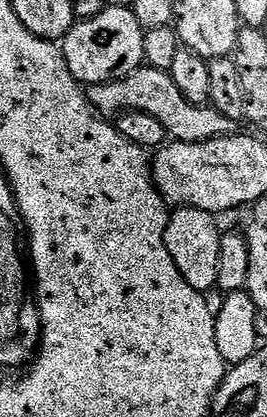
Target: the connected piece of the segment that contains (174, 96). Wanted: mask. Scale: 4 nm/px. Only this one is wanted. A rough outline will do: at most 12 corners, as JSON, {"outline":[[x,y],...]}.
{"outline":[[142,65],[88,88],[102,117],[151,113],[178,143],[236,135],[238,120]]}

